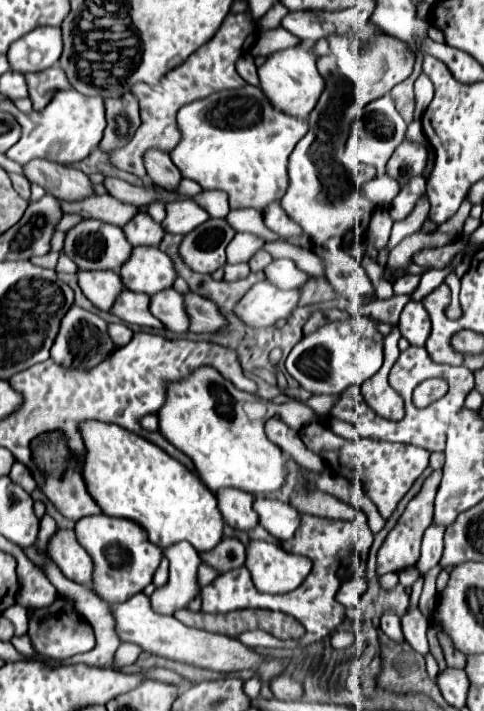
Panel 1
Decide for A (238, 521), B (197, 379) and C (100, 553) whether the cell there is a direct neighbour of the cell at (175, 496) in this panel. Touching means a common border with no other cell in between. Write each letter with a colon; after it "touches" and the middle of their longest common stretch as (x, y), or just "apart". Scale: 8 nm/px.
A: touches (218, 508)
B: touches (204, 483)
C: touches (137, 524)

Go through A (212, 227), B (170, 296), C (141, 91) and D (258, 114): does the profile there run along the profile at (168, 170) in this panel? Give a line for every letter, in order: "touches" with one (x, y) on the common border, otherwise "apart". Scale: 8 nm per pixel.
A: apart
B: apart
C: touches (145, 153)
D: touches (175, 165)

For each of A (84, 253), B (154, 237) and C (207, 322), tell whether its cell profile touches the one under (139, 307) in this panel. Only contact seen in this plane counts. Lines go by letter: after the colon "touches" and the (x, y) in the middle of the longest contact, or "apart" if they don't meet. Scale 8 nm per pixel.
A: apart
B: apart
C: apart

